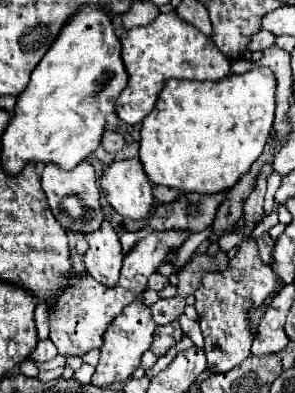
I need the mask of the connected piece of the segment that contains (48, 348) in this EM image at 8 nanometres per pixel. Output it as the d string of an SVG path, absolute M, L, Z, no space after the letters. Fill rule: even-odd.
M40 340L30 358L32 358L34 362L48 362L48 360L56 358L56 354L58 354L58 352L56 352L56 348L54 348L54 344L52 344L50 340Z

